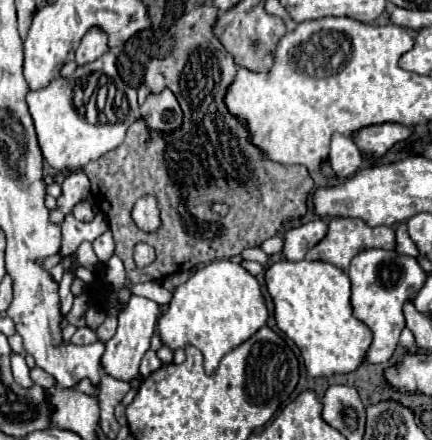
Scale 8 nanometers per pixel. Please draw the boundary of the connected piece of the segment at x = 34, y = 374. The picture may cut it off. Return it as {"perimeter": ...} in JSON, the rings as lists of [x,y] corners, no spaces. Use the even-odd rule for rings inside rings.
{"perimeter":[[[33,368],[31,370],[31,380],[37,384],[37,386],[41,386],[41,388],[49,388],[55,380],[45,372],[45,370],[41,370],[41,368]]]}

